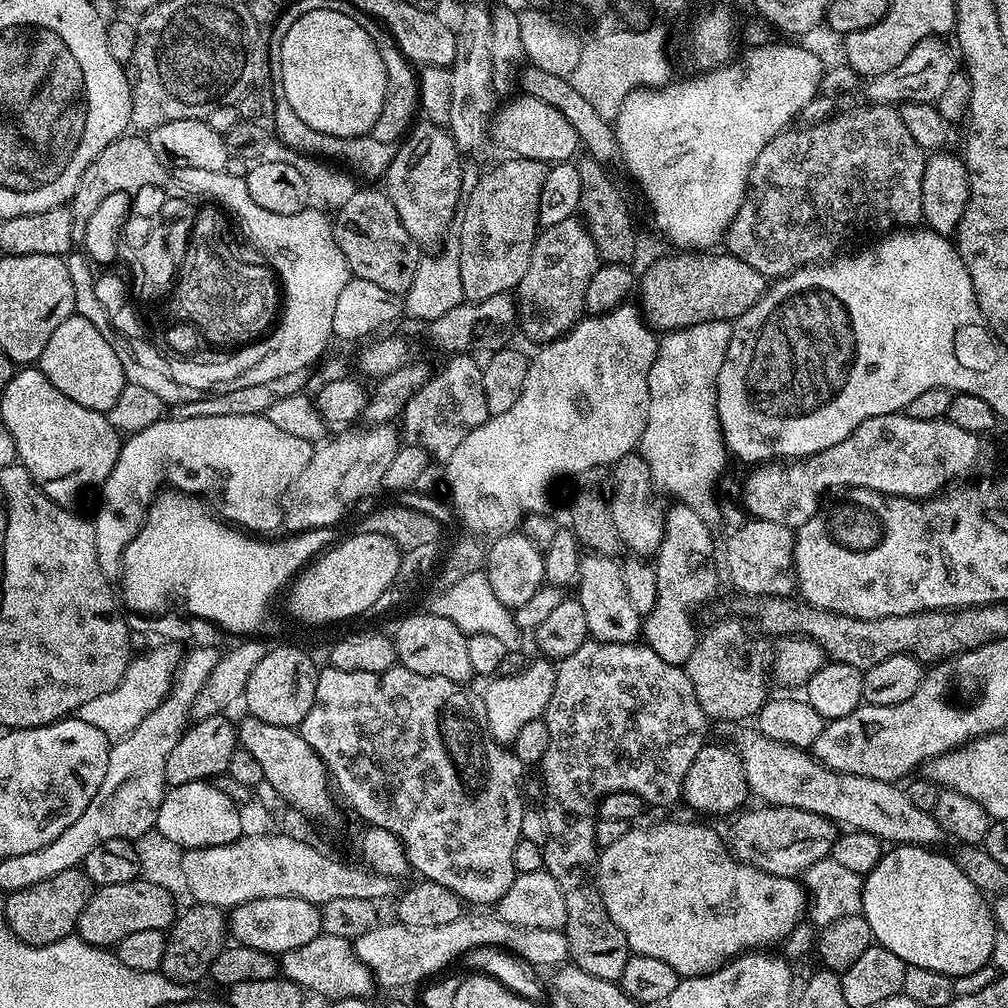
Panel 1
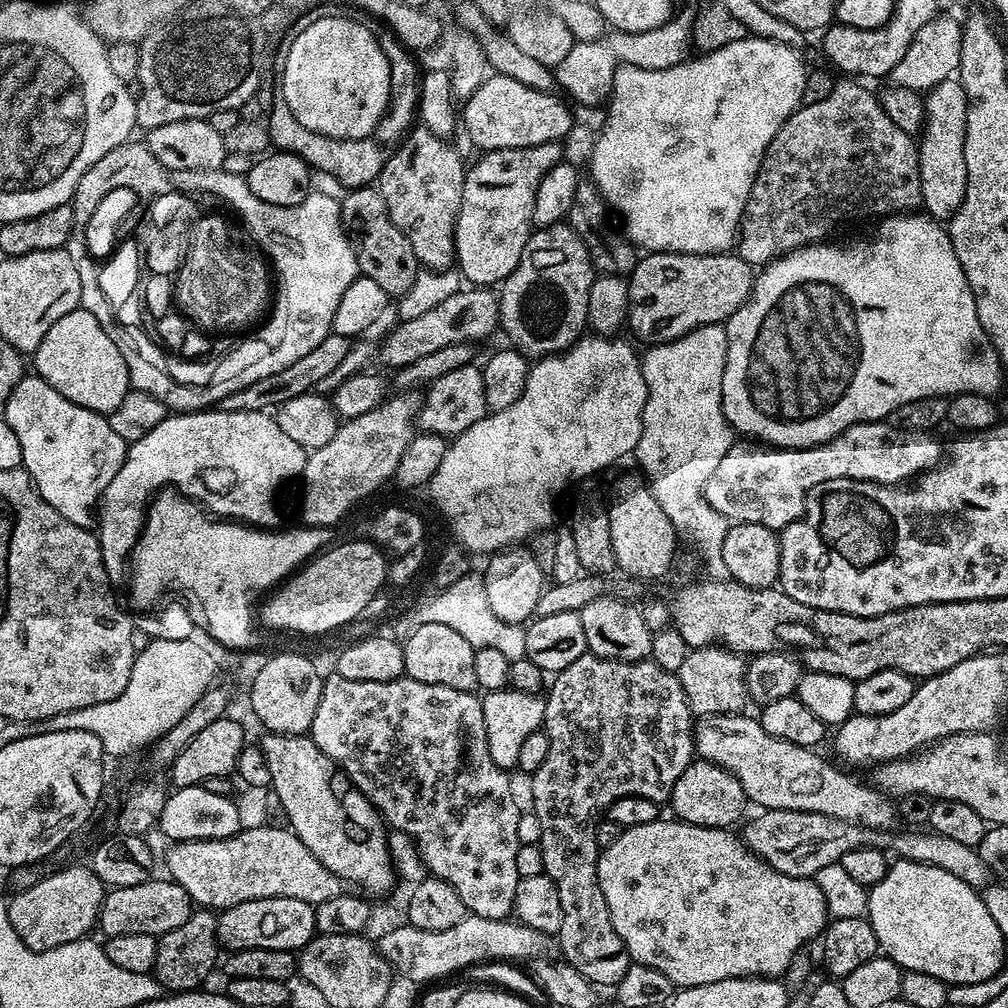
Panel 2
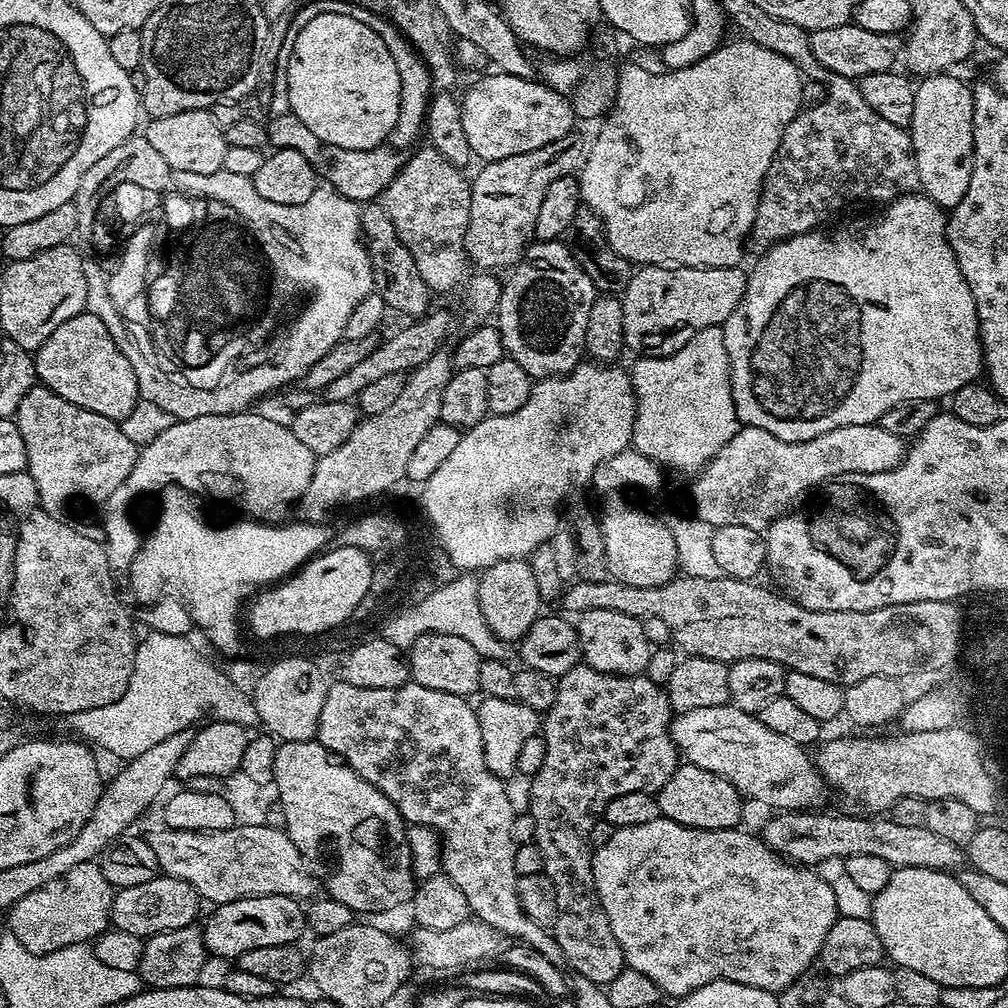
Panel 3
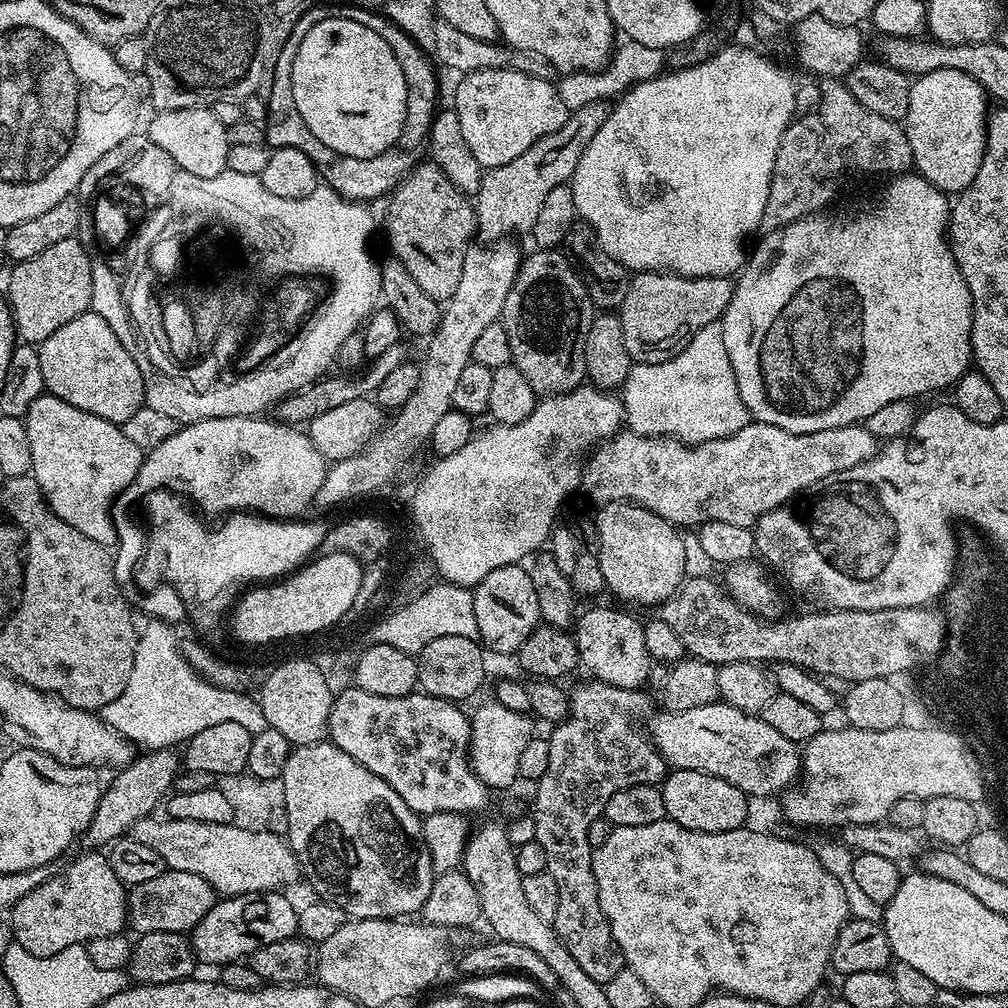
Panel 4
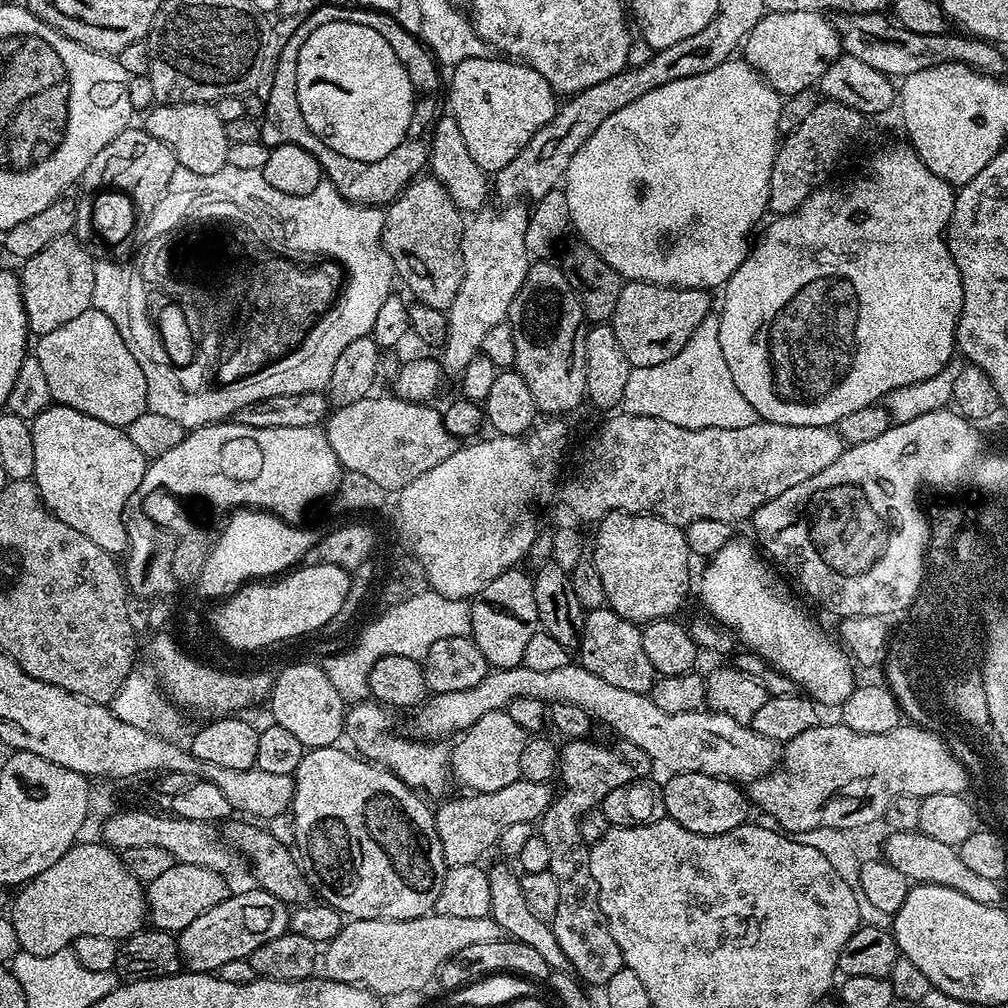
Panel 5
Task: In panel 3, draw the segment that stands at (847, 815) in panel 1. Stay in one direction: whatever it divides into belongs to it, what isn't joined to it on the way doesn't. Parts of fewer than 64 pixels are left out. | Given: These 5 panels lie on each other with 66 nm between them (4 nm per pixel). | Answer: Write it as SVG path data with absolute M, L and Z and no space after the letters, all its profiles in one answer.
M730 702L722 706L706 706L706 710L679 713L672 722L672 741L687 763L702 766L702 770L710 770L710 774L726 778L726 782L739 790L741 797L770 806L772 810L808 810L817 807L826 793L824 778L803 745L774 733L757 715L736 708Z

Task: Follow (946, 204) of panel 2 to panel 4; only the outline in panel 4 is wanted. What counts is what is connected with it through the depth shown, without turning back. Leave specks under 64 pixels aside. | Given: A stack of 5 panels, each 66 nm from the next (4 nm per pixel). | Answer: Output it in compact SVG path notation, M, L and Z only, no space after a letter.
M934 70L925 76L915 77L909 90L908 112L902 120L904 133L910 142L912 163L919 176L945 194L959 194L968 188L970 182L974 182L974 174L978 174L978 166L982 166L989 111L988 93L978 81L970 78L970 74L962 74L962 70Z

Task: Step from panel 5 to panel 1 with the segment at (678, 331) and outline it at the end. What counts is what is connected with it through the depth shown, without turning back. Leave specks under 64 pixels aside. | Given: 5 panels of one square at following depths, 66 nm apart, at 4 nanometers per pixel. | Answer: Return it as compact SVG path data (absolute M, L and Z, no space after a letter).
M680 254L680 257L666 256L656 260L638 280L638 307L649 328L657 333L673 332L686 326L694 326L707 320L726 320L735 322L737 318L756 307L768 289L767 277L746 265L737 256L721 254Z

